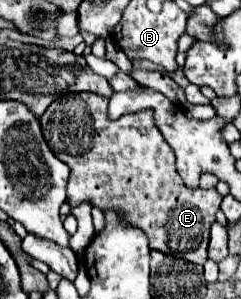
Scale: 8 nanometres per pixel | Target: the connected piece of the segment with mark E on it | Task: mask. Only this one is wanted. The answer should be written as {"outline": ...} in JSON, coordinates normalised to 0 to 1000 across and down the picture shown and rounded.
{"outline":[[[382,308],[266,314],[257,328],[232,328],[224,348],[199,355],[199,368],[166,388],[183,468],[199,475],[224,522],[266,548],[282,548],[290,562],[290,602],[282,602],[290,689],[315,696],[340,676],[373,676],[423,709],[481,702],[506,729],[523,729],[539,756],[581,763],[614,789],[622,836],[763,863],[797,883],[846,883],[863,863],[855,836],[863,836],[871,756],[896,736],[896,702],[913,696],[921,656],[896,642],[896,629],[788,635],[747,602],[747,582],[730,575],[722,548],[722,508],[705,508],[689,468],[672,468],[672,455],[656,448],[631,368],[527,381],[465,408],[440,395],[440,355],[448,328]]]}

